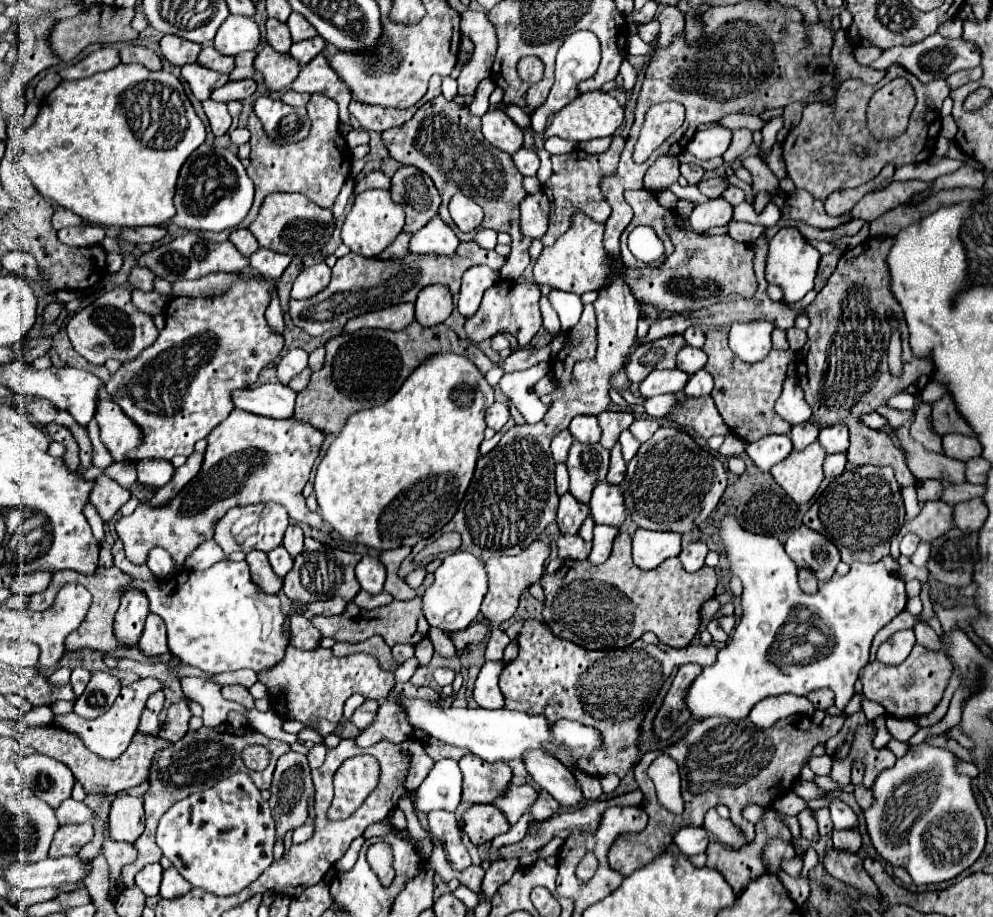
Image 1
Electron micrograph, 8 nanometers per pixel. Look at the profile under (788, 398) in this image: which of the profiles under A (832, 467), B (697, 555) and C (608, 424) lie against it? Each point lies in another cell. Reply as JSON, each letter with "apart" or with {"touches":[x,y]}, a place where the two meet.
{"A":"apart","B":"apart","C":"apart"}

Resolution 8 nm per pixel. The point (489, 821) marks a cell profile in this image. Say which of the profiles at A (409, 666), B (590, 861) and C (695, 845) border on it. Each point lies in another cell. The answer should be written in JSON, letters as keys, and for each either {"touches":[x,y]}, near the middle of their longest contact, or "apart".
{"A":"apart","B":"apart","C":"apart"}

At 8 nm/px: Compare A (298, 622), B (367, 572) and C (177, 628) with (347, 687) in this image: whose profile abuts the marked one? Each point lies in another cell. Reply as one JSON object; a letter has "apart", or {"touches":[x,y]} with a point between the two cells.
{"A":{"touches":[304,649]},"B":"apart","C":{"touches":[279,662]}}

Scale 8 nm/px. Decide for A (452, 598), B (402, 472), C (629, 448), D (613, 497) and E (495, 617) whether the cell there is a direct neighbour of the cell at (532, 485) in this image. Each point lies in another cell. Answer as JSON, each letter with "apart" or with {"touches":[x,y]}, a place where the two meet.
{"A":{"touches":[473,554]},"B":{"touches":[465,493]},"C":"apart","D":"apart","E":{"touches":[512,554]}}

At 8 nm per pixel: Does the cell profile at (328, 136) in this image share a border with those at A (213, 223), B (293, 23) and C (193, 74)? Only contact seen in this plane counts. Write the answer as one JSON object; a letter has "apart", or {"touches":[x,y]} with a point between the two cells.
{"A":{"touches":[253,196]},"B":"apart","C":"apart"}

